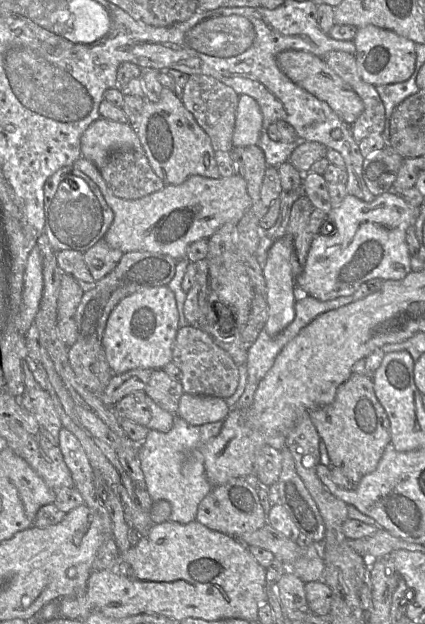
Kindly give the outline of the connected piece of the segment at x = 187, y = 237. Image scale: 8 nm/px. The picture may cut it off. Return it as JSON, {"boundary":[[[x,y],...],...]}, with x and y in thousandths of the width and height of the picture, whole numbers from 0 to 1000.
{"boundary":[[[188,252],[172,268],[188,272],[212,285],[233,301],[242,317],[266,338],[266,356],[245,377],[252,391],[289,405],[308,402],[351,402],[395,409],[412,417],[435,412],[438,397],[449,389],[492,383],[525,359],[544,356],[555,359],[576,343],[591,327],[588,314],[581,308],[576,287],[562,279],[539,284],[496,287],[468,280],[442,284],[421,296],[388,296],[374,306],[346,314],[299,321],[268,314],[252,301],[233,271],[212,258]]]}

